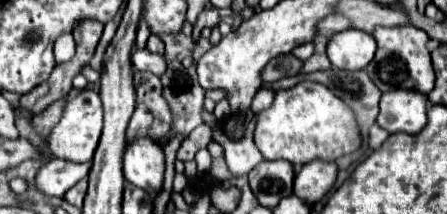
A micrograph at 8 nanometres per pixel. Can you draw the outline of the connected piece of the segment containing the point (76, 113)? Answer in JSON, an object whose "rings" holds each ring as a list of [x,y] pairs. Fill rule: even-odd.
{"rings":[[[82,89],[74,99],[70,99],[66,103],[62,119],[58,121],[58,125],[52,129],[52,133],[48,137],[48,145],[56,157],[70,159],[76,163],[86,163],[86,161],[92,161],[92,157],[94,157],[100,133],[102,133],[102,101],[100,101],[100,95],[92,89]]]}

